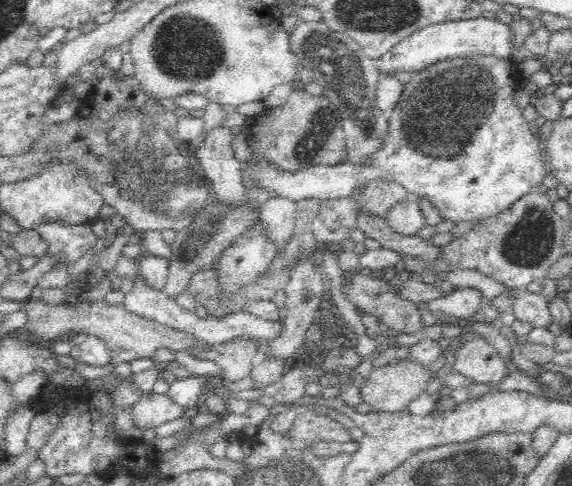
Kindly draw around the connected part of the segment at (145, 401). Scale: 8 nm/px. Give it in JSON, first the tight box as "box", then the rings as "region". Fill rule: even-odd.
{"box":[131,394,184,429],"region":[[[142,394],[131,407],[134,422],[142,429],[154,428],[184,415],[184,406],[168,394]]]}

